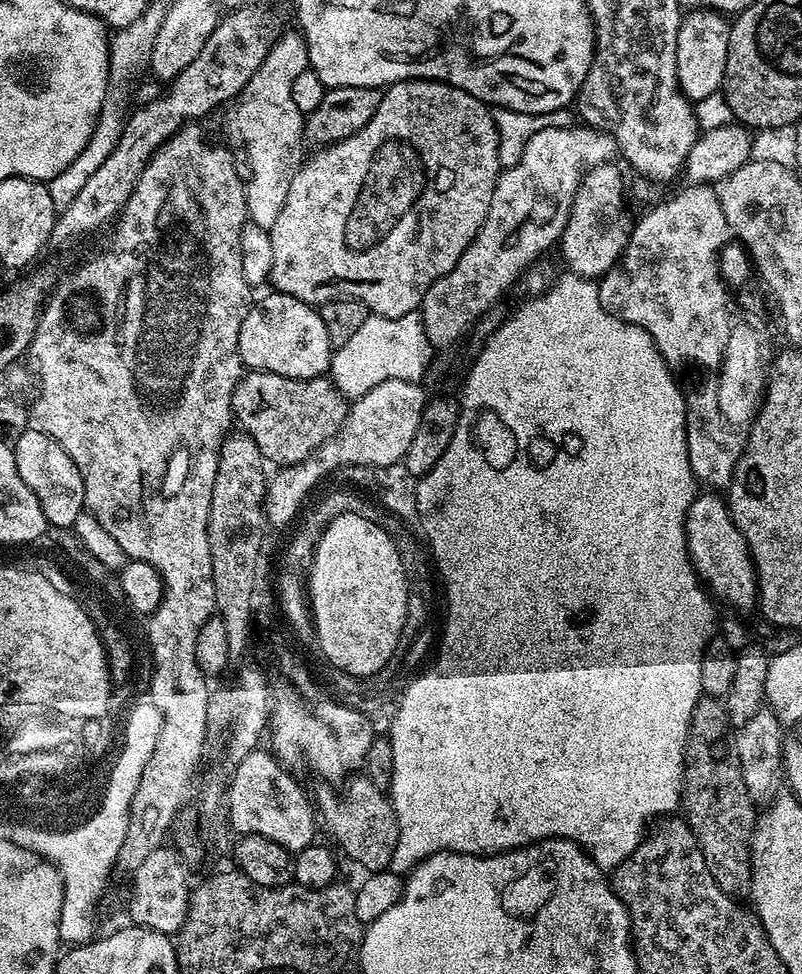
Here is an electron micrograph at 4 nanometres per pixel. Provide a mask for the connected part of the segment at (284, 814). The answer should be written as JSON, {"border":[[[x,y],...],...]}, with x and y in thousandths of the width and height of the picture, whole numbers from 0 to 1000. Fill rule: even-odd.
{"border":[[[320,770],[318,772],[313,772],[312,774],[307,774],[307,778],[293,781],[291,789],[294,790],[292,790],[289,793],[289,802],[283,802],[282,805],[282,833],[284,836],[284,846],[287,847],[288,853],[291,850],[291,855],[302,858],[305,858],[307,856],[327,856],[327,860],[337,860],[337,864],[347,864],[347,869],[352,869],[357,874],[365,877],[375,875],[375,873],[379,872],[382,868],[390,866],[390,863],[395,861],[394,842],[397,846],[397,838],[392,833],[392,825],[387,820],[385,814],[383,817],[383,815],[379,814],[377,810],[374,810],[373,803],[369,802],[368,799],[364,798],[357,790],[354,790],[358,787],[355,787],[350,781],[345,780],[338,771],[330,770],[330,772],[328,772],[328,770]]]}

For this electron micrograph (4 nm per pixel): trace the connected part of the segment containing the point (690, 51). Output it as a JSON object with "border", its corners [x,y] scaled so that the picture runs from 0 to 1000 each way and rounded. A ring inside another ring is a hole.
{"border":[[[862,9],[849,20],[842,64],[848,91],[858,102],[867,105],[899,91],[909,51],[910,29],[909,22],[888,9]]]}

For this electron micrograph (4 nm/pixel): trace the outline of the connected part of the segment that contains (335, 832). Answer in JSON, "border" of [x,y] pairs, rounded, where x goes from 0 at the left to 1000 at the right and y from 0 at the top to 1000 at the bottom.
{"border":[[[454,795],[440,796],[428,806],[430,809],[425,811],[424,817],[414,810],[418,808],[413,804],[399,803],[395,806],[392,823],[403,845],[404,842],[409,845],[409,852],[419,861],[418,870],[425,876],[429,874],[446,890],[455,891],[455,896],[488,892],[491,873],[499,859],[499,849],[494,833],[489,831],[489,822],[481,813],[466,807]]]}

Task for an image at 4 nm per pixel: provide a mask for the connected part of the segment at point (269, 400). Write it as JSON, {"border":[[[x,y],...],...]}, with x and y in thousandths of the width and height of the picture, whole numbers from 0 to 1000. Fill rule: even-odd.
{"border":[[[305,381],[300,385],[289,406],[289,426],[293,434],[304,438],[303,443],[320,455],[322,462],[335,477],[358,478],[377,474],[389,468],[426,437],[434,427],[436,415],[408,385],[373,390],[352,388],[352,384]]]}

